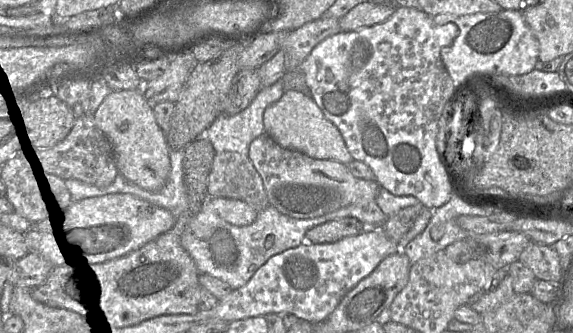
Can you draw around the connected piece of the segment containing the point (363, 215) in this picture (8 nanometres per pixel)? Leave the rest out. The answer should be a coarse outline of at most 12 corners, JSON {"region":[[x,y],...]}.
{"region":[[207,196],[181,245],[200,274],[244,286],[309,229],[343,217],[384,224],[376,200],[297,219],[273,206],[223,220]]}

